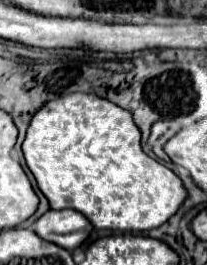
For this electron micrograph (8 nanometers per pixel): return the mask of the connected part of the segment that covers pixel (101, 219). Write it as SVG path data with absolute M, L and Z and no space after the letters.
M71 93L47 101L29 123L23 155L51 209L79 211L95 229L155 229L187 197L181 179L143 153L141 131L133 115L91 93Z

